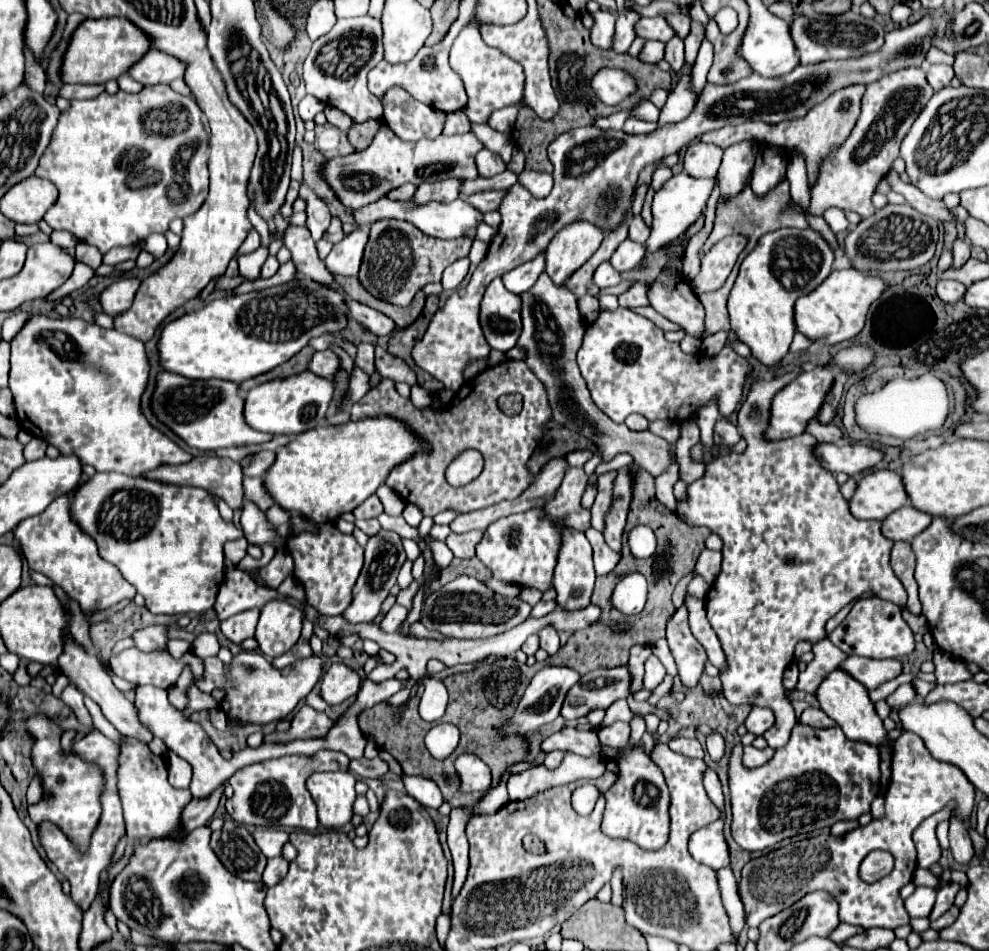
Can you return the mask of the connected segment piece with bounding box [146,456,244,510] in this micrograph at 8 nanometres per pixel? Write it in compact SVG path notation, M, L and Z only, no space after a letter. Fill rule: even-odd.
M198 456L194 460L190 460L188 464L180 464L180 466L164 466L164 468L156 468L156 472L148 472L146 478L154 478L160 482L168 482L168 484L182 484L182 486L198 486L204 488L208 492L212 492L216 498L222 498L228 502L230 508L242 508L244 502L244 486L242 486L242 466L230 458L218 458L218 456Z

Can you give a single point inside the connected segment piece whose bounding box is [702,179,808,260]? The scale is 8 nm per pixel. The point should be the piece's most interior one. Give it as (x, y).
(751, 216)

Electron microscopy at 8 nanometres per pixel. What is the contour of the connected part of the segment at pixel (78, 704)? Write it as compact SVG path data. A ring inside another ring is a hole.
M68 684L68 686L62 690L60 698L64 700L64 704L68 704L68 706L72 706L72 708L74 708L74 712L76 712L78 720L80 720L84 726L90 726L90 724L92 724L90 714L88 714L88 710L86 710L84 702L82 702L82 694L80 694L72 684Z

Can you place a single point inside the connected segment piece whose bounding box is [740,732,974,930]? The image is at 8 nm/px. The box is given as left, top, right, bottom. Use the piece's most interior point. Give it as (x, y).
(920, 785)

